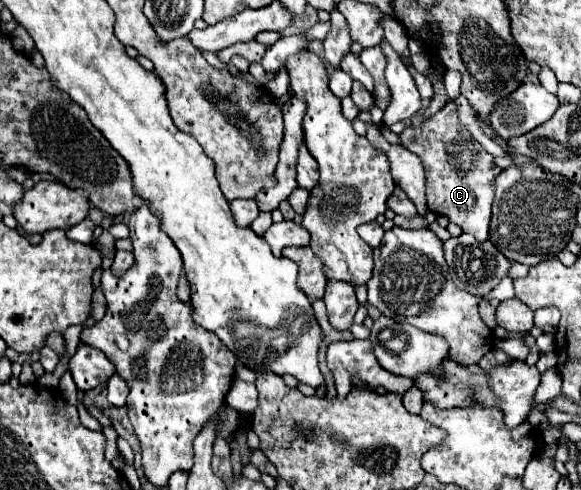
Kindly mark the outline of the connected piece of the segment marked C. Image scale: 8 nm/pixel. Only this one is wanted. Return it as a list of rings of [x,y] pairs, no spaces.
[[[449,101],[421,127],[407,127],[399,135],[399,139],[403,147],[419,155],[423,161],[429,209],[437,215],[447,215],[451,223],[457,223],[463,229],[463,233],[471,233],[479,241],[487,241],[495,177],[501,173],[501,169],[493,163],[493,157],[487,151],[483,151],[473,141],[473,137],[461,127],[455,103]]]

